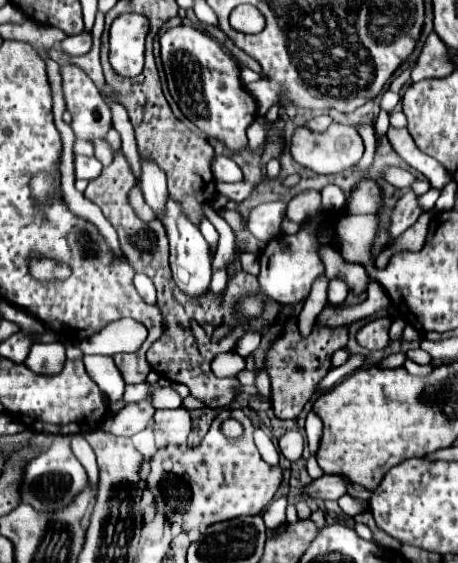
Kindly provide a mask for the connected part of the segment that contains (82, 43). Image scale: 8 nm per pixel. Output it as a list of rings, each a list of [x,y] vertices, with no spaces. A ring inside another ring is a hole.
[[[82,30],[80,34],[76,36],[68,36],[60,42],[62,48],[66,52],[70,52],[72,56],[82,56],[82,54],[88,54],[92,50],[92,32],[90,30]]]

